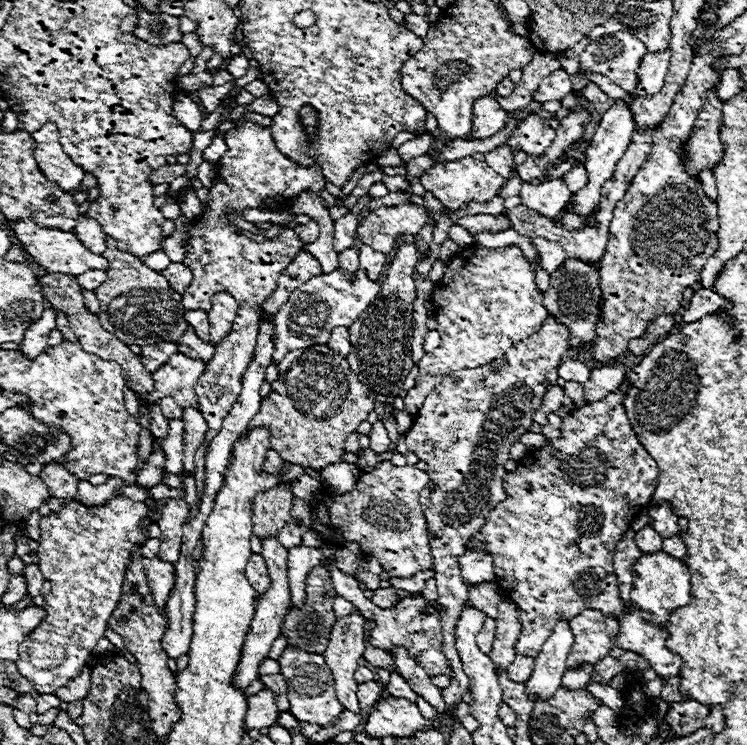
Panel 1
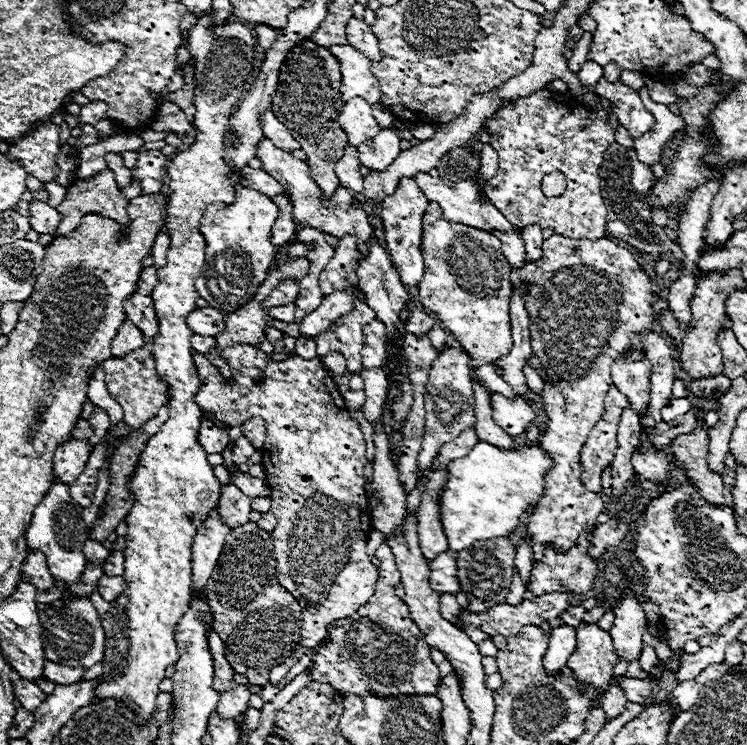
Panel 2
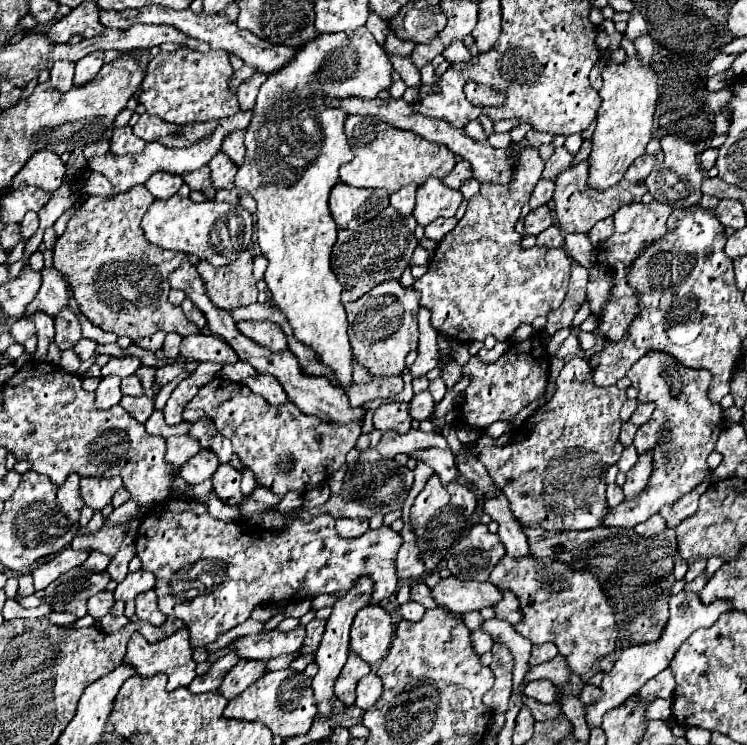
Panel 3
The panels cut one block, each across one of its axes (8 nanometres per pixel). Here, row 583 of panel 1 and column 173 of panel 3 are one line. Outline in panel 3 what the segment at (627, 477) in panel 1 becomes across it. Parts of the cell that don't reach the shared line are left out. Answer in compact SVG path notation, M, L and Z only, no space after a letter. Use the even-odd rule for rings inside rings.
M170 498L156 504L142 516L140 536L136 538L136 556L142 562L142 570L156 576L154 592L158 596L158 608L166 616L180 618L188 626L192 648L204 648L230 628L248 620L256 606L264 604L276 608L278 604L286 606L290 602L316 598L320 594L344 598L362 576L370 576L374 580L370 604L380 604L396 592L398 580L394 556L398 554L400 544L402 536L390 526L368 530L358 538L342 538L336 534L334 518L330 514L318 514L312 516L310 522L304 522L298 512L292 512L284 526L278 532L272 532L248 522L220 522L208 514L206 504Z

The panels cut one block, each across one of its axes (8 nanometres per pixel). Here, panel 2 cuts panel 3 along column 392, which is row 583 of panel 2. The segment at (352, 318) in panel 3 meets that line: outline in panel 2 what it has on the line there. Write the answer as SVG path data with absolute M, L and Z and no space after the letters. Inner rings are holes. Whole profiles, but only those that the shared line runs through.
M236 344L226 348L226 362L234 372L234 380L224 380L220 370L204 354L192 352L192 360L202 382L194 400L204 412L214 414L216 420L222 422L226 428L234 428L238 424L242 426L252 416L260 416L266 422L267 439L262 453L266 456L263 456L261 464L266 472L266 482L272 490L270 512L278 520L276 528L272 530L272 554L276 560L274 574L280 584L288 592L292 592L292 596L296 596L304 614L298 648L294 650L292 658L284 660L284 664L272 668L270 672L270 684L278 684L286 676L288 668L306 650L314 648L326 638L328 624L332 624L332 620L352 616L352 612L366 604L374 594L378 568L370 562L370 556L366 554L366 542L372 530L368 496L364 490L366 440L358 422L354 422L342 406L344 398L340 396L334 380L330 378L330 372L322 368L322 362L318 358L302 360L298 356L292 356L282 362L272 362L256 346Z

